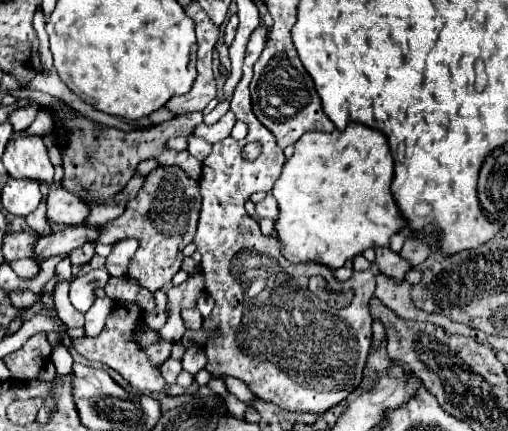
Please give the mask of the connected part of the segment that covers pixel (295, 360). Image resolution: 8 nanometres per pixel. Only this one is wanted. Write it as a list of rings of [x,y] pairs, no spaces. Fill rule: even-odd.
[[[260,23],[248,39],[248,49],[244,57],[244,75],[236,85],[230,101],[230,109],[234,111],[236,119],[248,125],[248,135],[242,141],[226,137],[214,143],[212,153],[202,163],[202,179],[200,179],[202,211],[194,245],[202,255],[200,271],[204,273],[206,293],[214,299],[214,309],[210,317],[204,319],[204,329],[212,331],[214,327],[220,327],[222,333],[220,337],[214,337],[206,345],[206,355],[208,355],[206,369],[214,377],[232,375],[242,379],[244,383],[248,383],[248,387],[254,391],[256,397],[270,401],[282,407],[284,411],[324,415],[338,403],[346,401],[346,397],[354,393],[362,383],[372,341],[372,331],[370,331],[372,317],[368,315],[368,301],[374,295],[376,277],[372,271],[354,271],[354,275],[348,281],[338,283],[328,271],[328,267],[320,263],[288,263],[288,259],[284,259],[282,255],[280,241],[276,237],[262,235],[258,221],[250,217],[244,209],[244,203],[250,199],[252,193],[270,191],[274,187],[284,167],[284,153],[276,145],[276,139],[272,139],[272,133],[256,119],[256,115],[252,115],[252,99],[248,91],[248,85],[252,81],[252,65],[256,63],[258,55],[264,49],[264,37],[266,37],[266,25]],[[250,141],[262,143],[262,155],[254,163],[246,163],[240,157],[240,149]],[[312,275],[324,277],[330,291],[336,291],[336,287],[344,287],[344,291],[352,289],[354,299],[350,307],[342,311],[332,311],[330,307],[326,307],[316,295],[308,291],[308,279]]]

